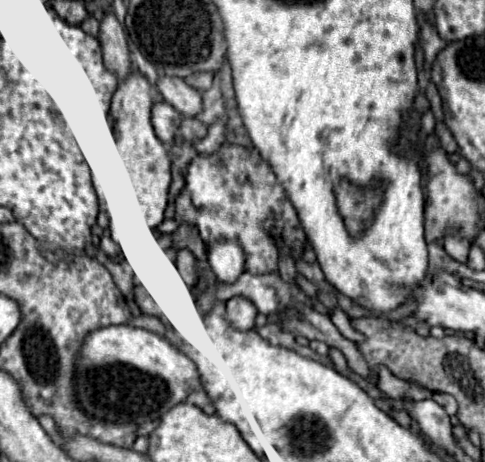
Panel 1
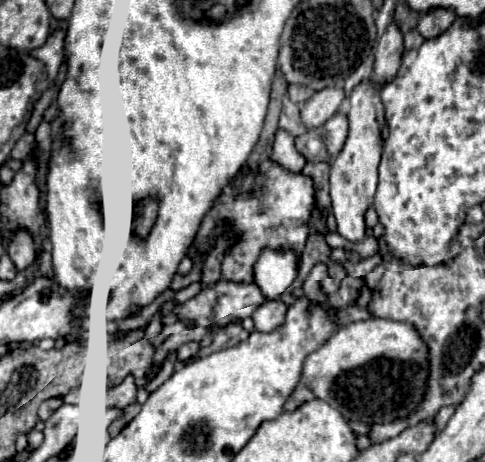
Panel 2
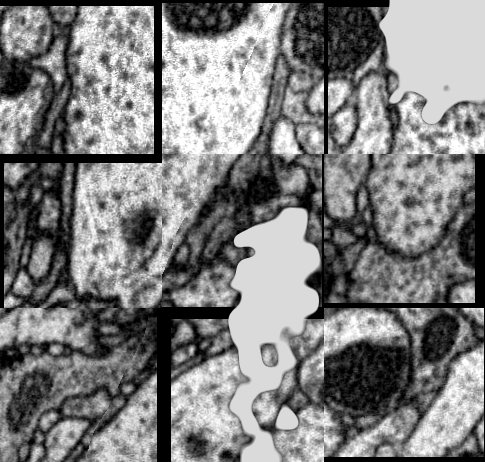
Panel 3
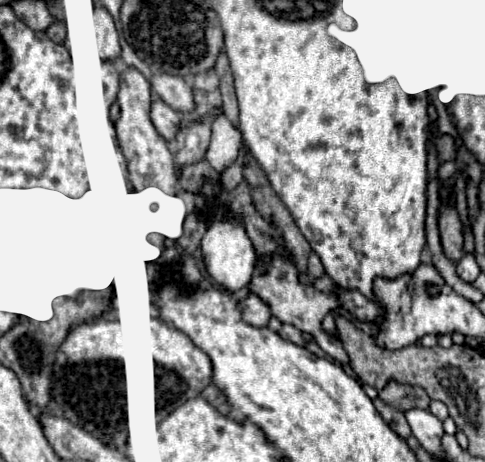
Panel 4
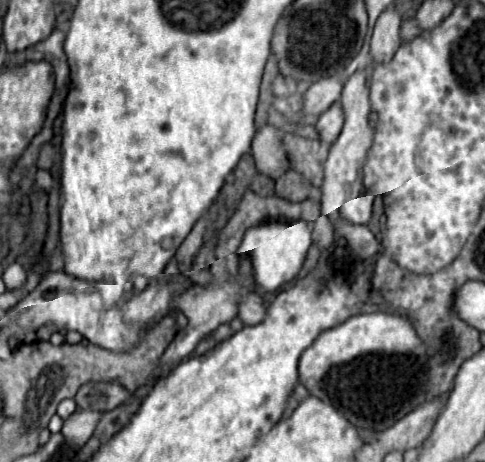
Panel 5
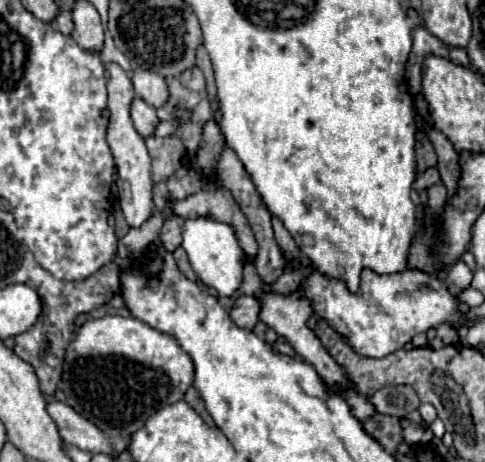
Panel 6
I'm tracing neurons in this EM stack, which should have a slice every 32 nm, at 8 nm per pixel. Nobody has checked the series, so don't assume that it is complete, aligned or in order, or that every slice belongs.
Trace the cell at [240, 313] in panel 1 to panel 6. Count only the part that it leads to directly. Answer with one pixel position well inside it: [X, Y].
[244, 314]

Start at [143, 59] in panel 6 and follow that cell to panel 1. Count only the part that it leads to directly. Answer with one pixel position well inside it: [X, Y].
[173, 25]

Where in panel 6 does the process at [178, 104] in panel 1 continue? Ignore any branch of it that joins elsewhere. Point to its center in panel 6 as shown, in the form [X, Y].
[151, 89]

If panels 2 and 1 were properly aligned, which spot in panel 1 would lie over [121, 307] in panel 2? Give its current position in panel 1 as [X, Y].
[373, 297]

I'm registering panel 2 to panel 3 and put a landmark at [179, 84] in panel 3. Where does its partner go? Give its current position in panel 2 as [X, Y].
[182, 78]

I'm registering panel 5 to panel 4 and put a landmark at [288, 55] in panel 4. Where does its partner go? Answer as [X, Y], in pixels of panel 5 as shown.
[208, 63]

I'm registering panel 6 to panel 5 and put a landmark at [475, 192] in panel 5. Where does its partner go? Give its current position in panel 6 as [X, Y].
[18, 196]

